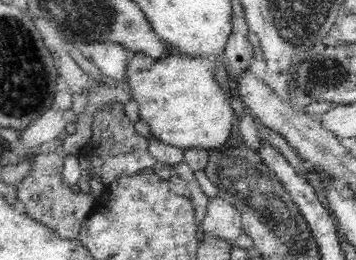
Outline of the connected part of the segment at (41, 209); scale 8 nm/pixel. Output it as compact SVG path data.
M61 152L34 154L28 175L20 182L18 201L26 205L25 214L36 222L44 224L58 236L69 239L77 237L81 220L92 210L95 197L88 192L74 192L64 180L66 155Z

